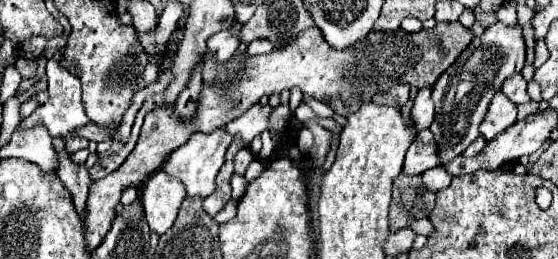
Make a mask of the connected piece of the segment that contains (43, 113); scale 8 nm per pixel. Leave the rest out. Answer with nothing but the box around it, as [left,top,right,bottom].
[21,58,89,136]

